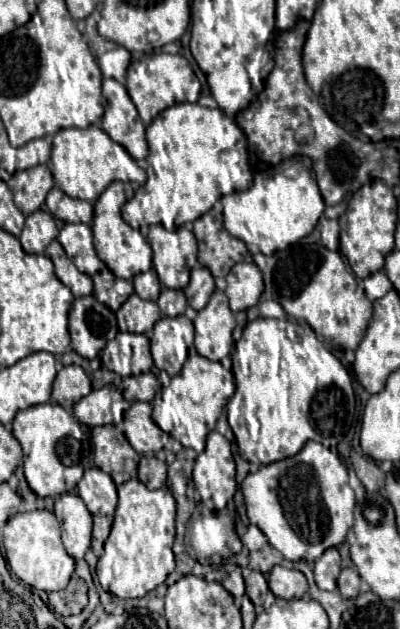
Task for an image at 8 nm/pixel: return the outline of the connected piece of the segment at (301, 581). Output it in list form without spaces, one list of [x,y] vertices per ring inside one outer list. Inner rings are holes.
[[[275,565],[267,575],[269,589],[275,597],[283,599],[299,599],[307,593],[307,579],[301,571],[285,569],[281,565]]]

